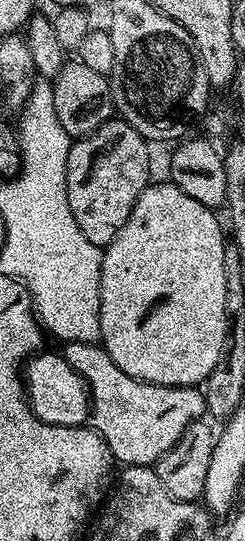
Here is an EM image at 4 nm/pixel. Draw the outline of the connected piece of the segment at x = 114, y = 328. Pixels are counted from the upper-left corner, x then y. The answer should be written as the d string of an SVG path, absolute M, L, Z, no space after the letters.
M173 182L165 183L146 185L132 214L128 214L128 222L124 222L113 242L105 245L100 274L100 344L112 362L132 378L149 384L192 388L212 374L212 366L220 362L224 350L228 331L224 250L228 240L223 225L221 228L214 217L215 209L188 198Z

